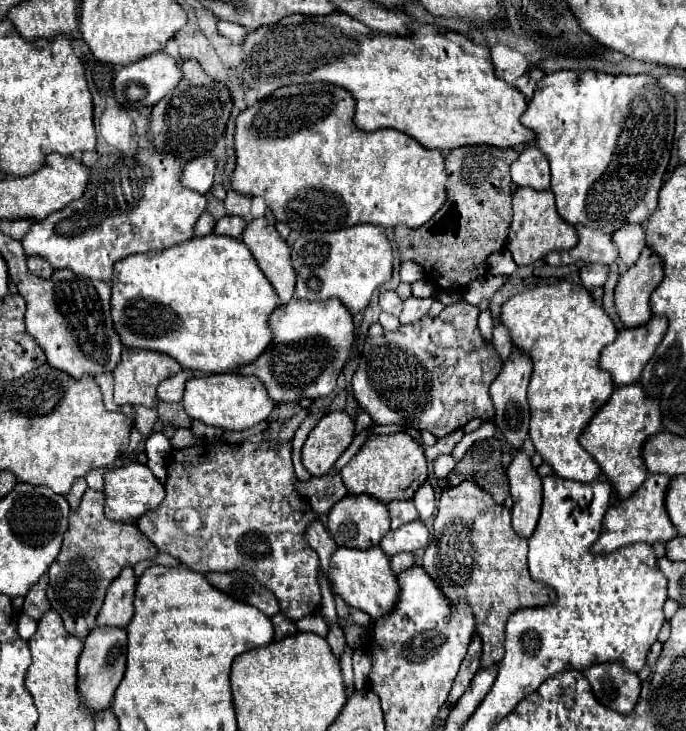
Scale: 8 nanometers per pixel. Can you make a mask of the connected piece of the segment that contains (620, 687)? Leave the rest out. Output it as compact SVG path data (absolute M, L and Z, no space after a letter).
M615 662L599 664L587 668L583 672L589 680L595 698L609 710L615 710L619 714L631 714L641 690L641 680L637 674L625 672L623 666Z

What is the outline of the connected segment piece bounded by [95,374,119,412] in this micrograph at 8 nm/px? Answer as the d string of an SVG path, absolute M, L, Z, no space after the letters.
M103 374L103 376L97 376L95 380L97 380L99 388L101 388L105 408L107 408L107 410L117 412L117 410L119 410L119 406L113 402L113 374Z

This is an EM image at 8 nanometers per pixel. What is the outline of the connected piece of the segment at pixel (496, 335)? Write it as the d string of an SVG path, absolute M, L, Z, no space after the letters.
M497 326L495 330L493 330L493 346L495 346L495 350L499 352L499 358L501 358L501 362L505 362L507 360L507 356L511 354L511 342L509 342L509 332L503 328L503 326Z

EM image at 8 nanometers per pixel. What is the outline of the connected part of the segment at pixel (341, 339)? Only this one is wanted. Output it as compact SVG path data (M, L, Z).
M291 300L285 306L277 306L269 316L269 328L273 340L267 350L251 364L239 366L243 376L255 376L267 388L273 402L299 404L301 398L325 398L333 392L337 376L345 366L355 340L353 316L339 304L339 300L327 300L327 304L315 304L305 300Z

